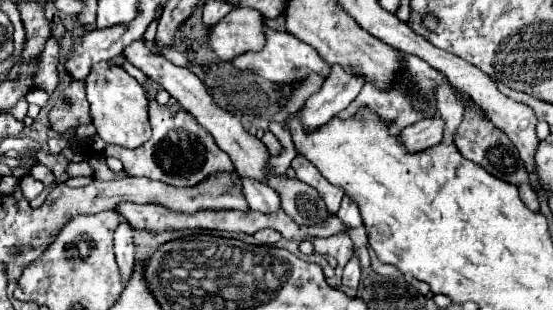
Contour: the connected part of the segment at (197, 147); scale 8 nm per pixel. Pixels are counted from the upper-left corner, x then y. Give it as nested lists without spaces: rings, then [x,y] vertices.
[[[147,85],[145,91],[147,91],[147,99],[149,99],[149,123],[153,129],[151,139],[147,143],[143,143],[141,147],[125,149],[121,145],[105,143],[99,137],[95,137],[93,141],[89,139],[85,143],[85,149],[89,153],[91,153],[91,149],[95,149],[103,157],[119,159],[123,163],[127,175],[163,181],[173,187],[195,187],[213,173],[221,173],[221,171],[233,173],[231,159],[223,151],[219,151],[213,137],[191,117],[191,113],[187,113],[181,107],[159,105],[155,99],[157,87],[153,87],[153,85]]]

